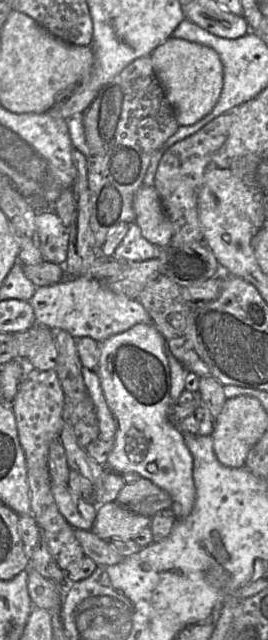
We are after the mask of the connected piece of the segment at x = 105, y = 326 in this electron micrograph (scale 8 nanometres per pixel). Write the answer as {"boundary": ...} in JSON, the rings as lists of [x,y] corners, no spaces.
{"boundary":[[[75,277],[66,278],[54,285],[37,287],[28,301],[33,308],[37,324],[49,329],[63,329],[75,339],[90,337],[102,343],[136,324],[152,323],[149,313],[140,301],[113,292],[103,281]]]}

